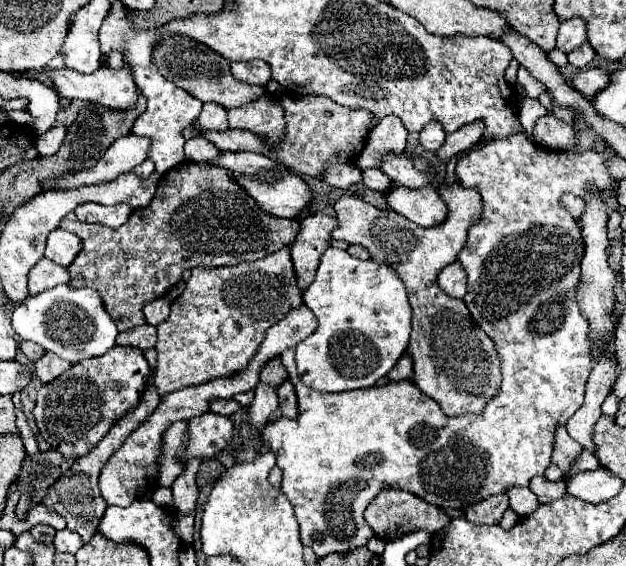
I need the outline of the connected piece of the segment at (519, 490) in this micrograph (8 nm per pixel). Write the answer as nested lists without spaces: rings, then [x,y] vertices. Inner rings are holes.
[[[510,487],[506,489],[506,495],[510,499],[510,507],[520,515],[526,517],[528,513],[538,509],[538,499],[528,487]]]

